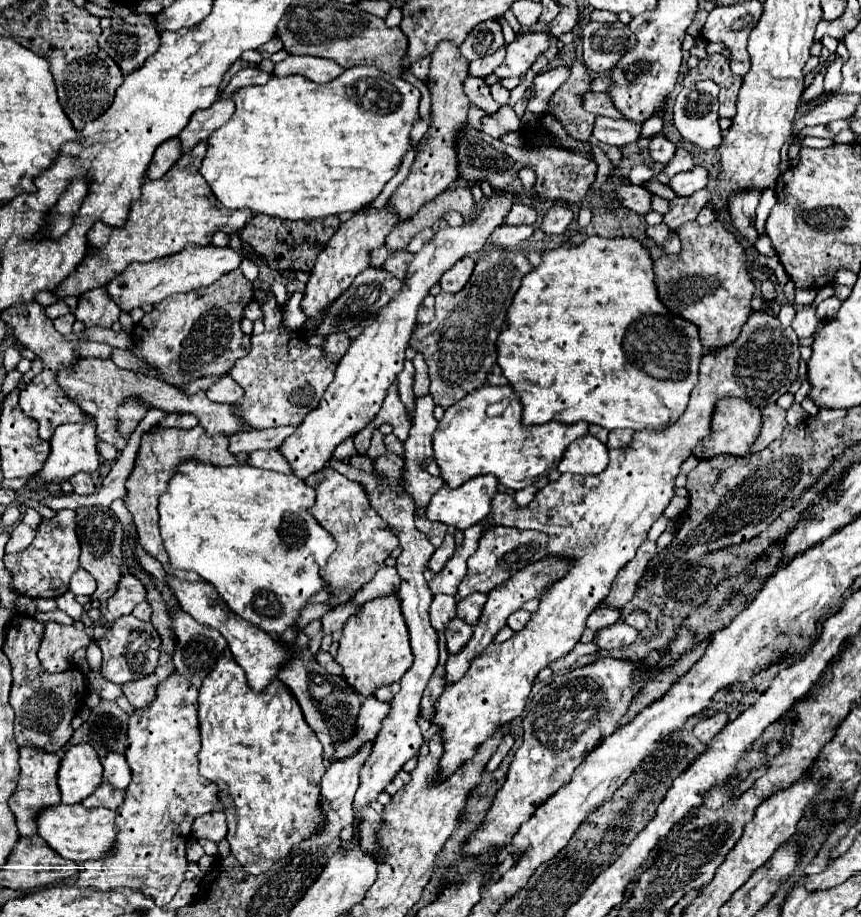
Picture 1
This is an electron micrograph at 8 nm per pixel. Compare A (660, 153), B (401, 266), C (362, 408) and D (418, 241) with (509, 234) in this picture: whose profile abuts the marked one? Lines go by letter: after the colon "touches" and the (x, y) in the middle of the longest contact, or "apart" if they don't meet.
A: apart
B: apart
C: touches (494, 230)
D: apart

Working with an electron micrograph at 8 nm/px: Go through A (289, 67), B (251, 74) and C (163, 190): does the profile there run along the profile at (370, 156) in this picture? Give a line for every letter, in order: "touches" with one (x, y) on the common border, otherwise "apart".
A: touches (308, 78)
B: touches (251, 84)
C: touches (212, 191)

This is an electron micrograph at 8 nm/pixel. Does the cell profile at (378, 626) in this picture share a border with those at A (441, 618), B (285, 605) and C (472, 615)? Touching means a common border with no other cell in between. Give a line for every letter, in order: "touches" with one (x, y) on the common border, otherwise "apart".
A: apart
B: apart
C: apart

